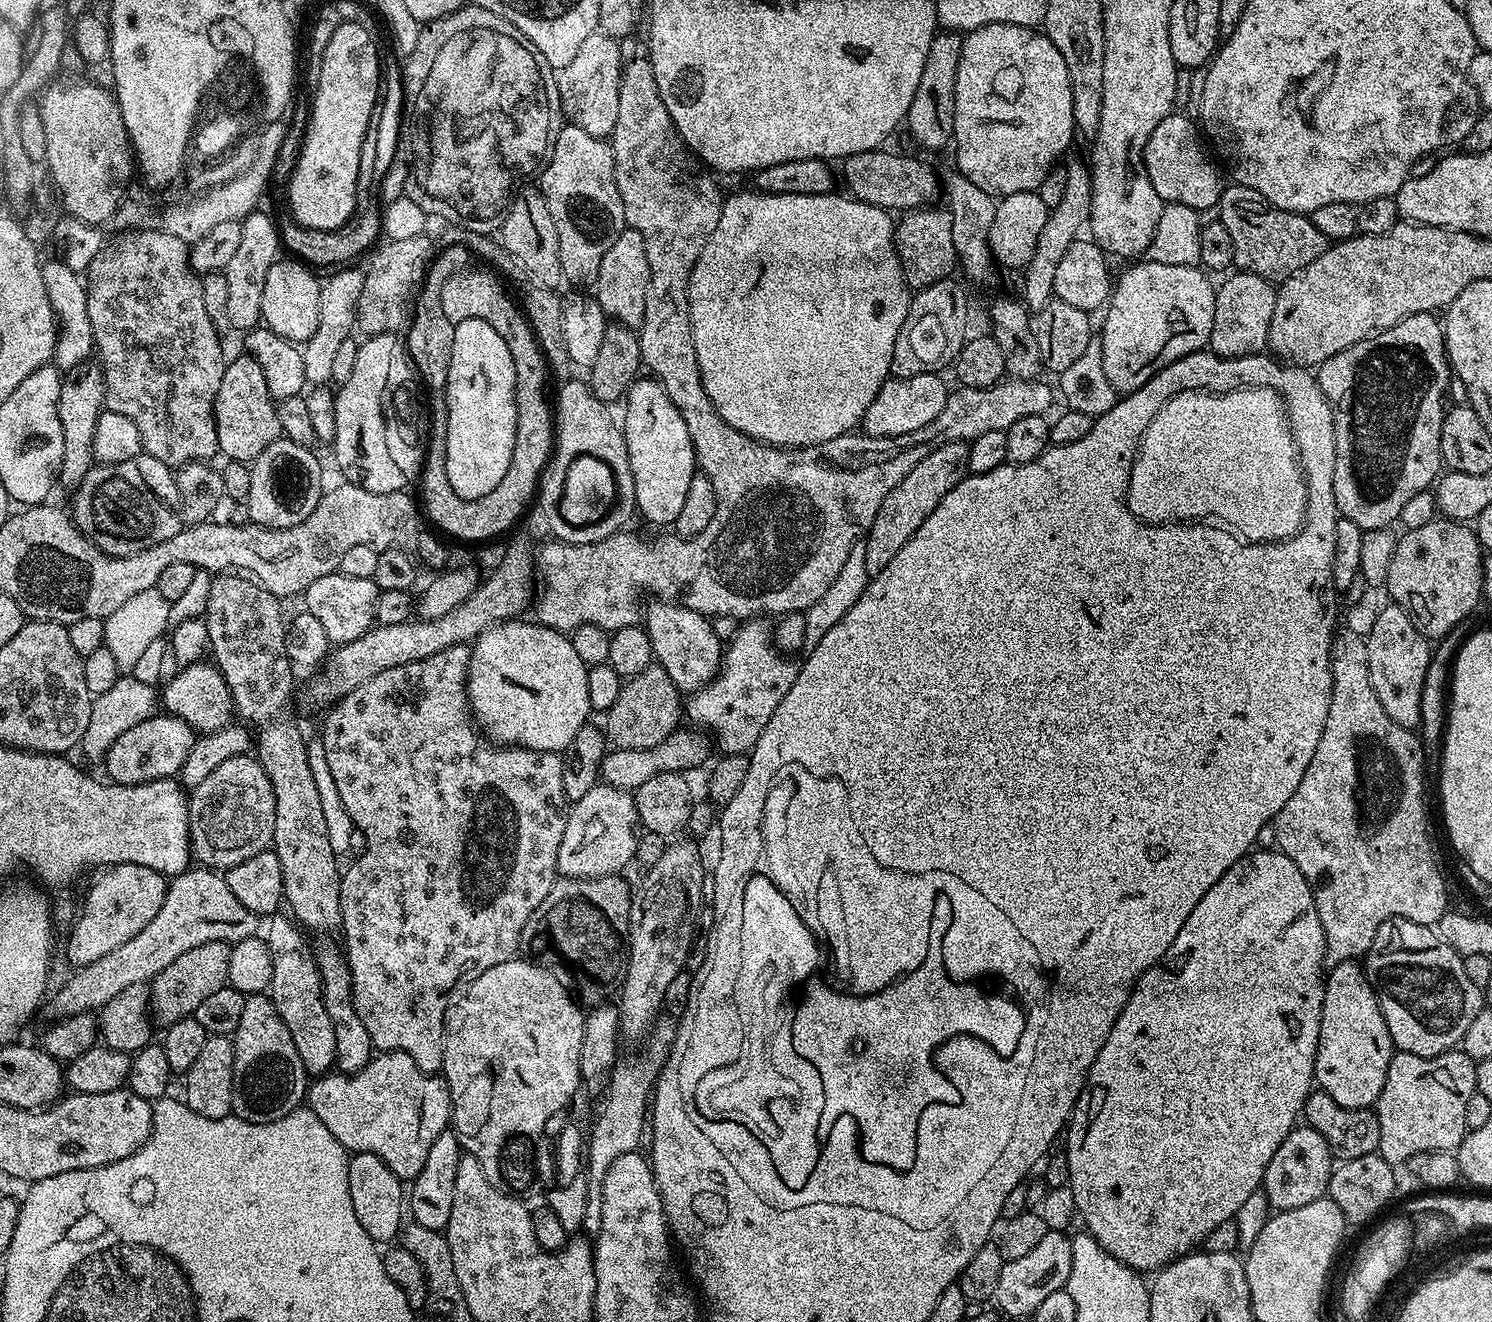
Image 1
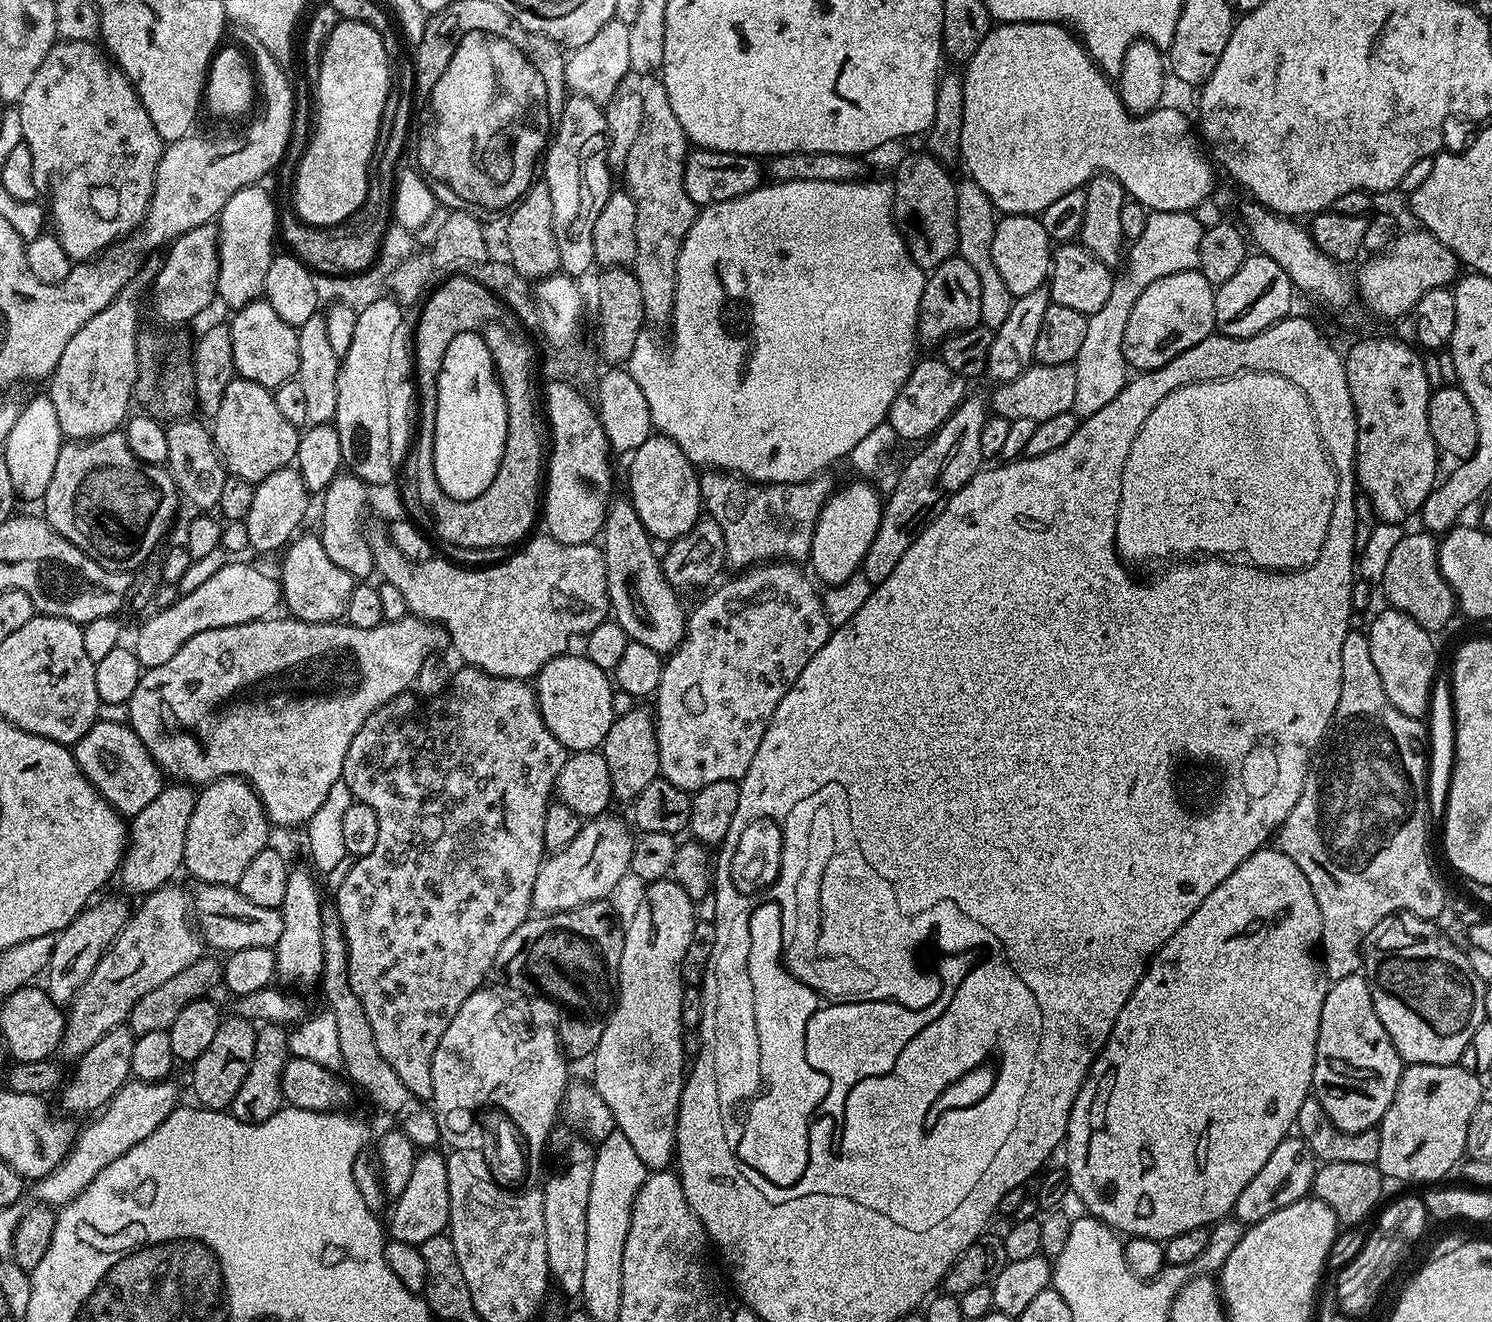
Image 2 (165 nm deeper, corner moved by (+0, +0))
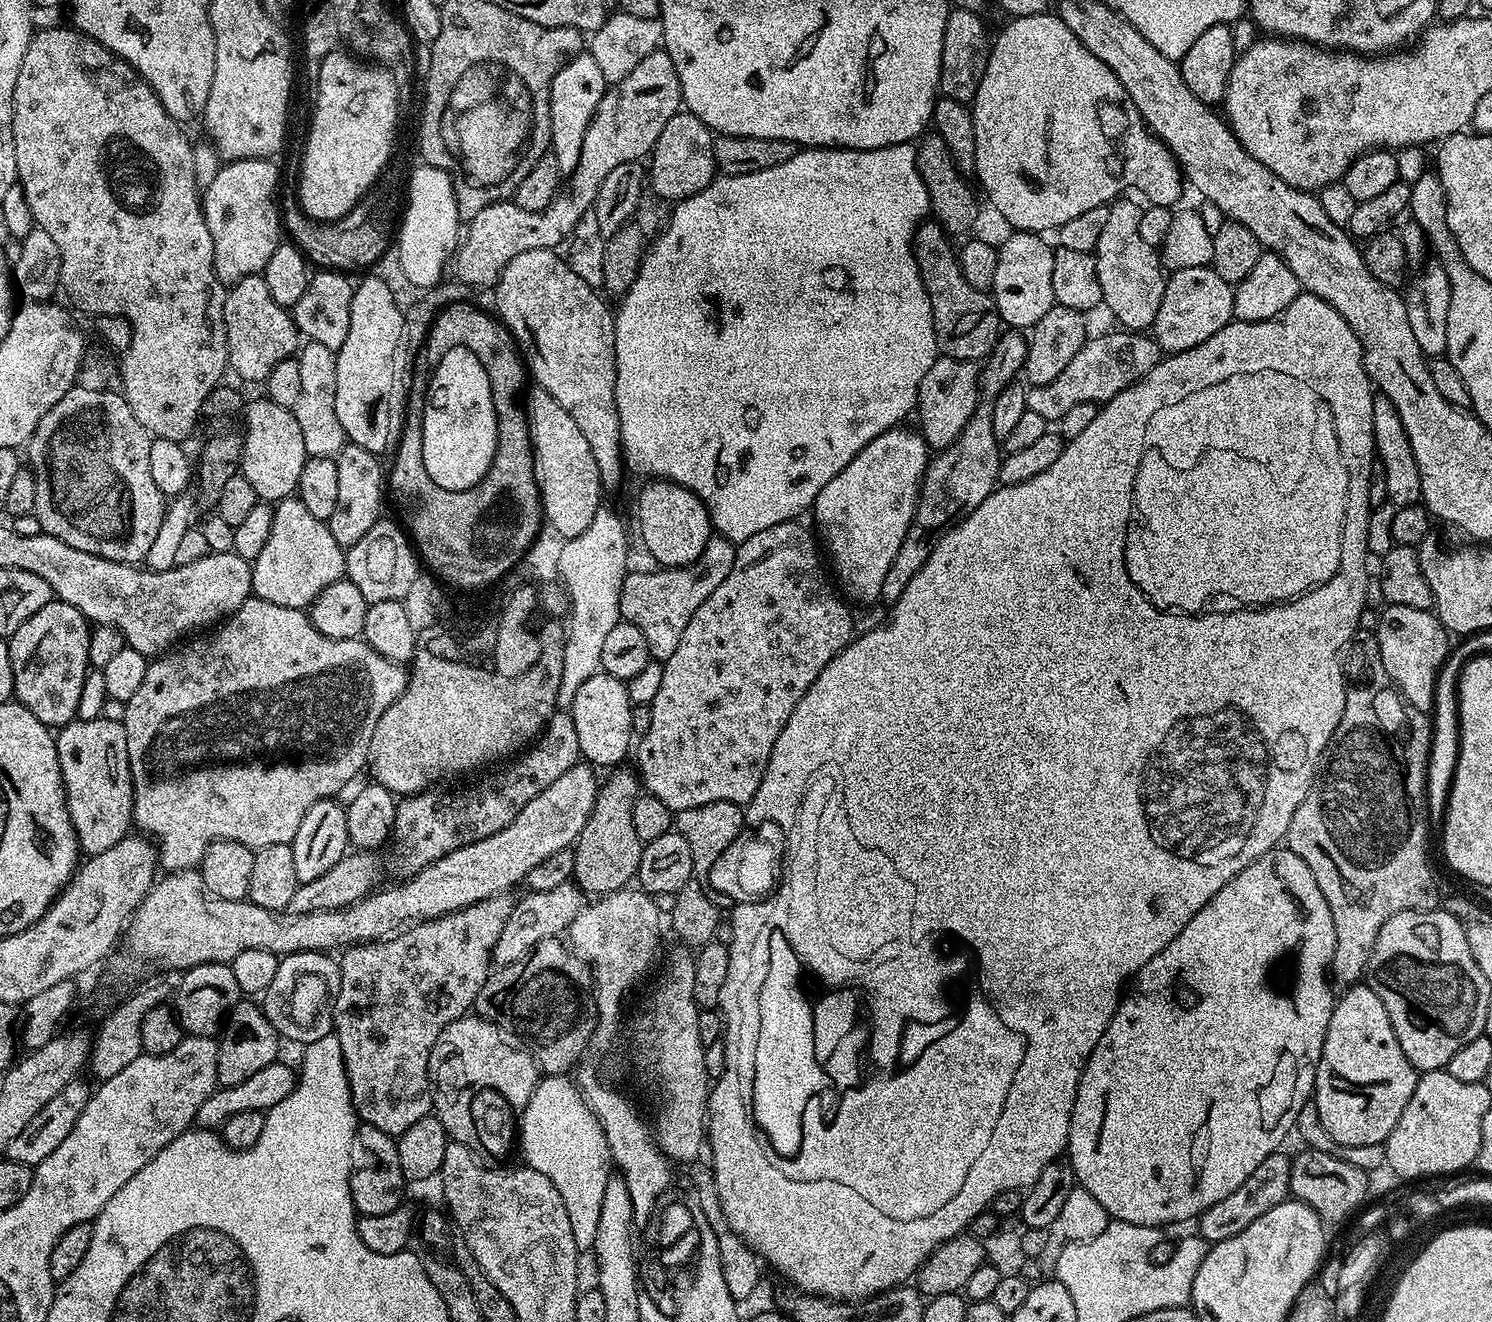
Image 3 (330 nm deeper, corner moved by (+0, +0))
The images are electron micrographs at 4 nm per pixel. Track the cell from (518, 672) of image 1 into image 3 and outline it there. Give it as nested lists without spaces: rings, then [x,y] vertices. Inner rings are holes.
[[[601,670],[586,678],[586,682],[582,682],[582,687],[578,690],[570,711],[574,718],[574,726],[578,730],[581,757],[589,765],[601,764],[604,770],[608,770],[625,763],[624,755],[627,754],[628,747],[630,752],[634,744],[632,707],[633,702],[628,696],[628,685],[625,681]]]

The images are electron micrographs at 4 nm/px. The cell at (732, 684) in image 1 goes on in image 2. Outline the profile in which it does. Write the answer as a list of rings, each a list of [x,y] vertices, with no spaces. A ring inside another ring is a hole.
[[[769,562],[758,564],[747,570],[741,571],[733,580],[725,582],[721,588],[713,587],[708,597],[697,606],[696,609],[689,611],[686,616],[686,631],[684,641],[664,660],[662,670],[662,682],[658,682],[658,690],[654,697],[654,719],[656,722],[656,737],[658,738],[658,758],[660,759],[660,776],[670,781],[674,786],[678,786],[686,793],[698,791],[702,786],[710,786],[710,782],[726,782],[727,780],[741,781],[750,767],[750,762],[757,753],[758,744],[762,740],[766,728],[774,716],[779,702],[785,698],[786,692],[794,686],[794,682],[806,669],[818,650],[828,641],[828,635],[832,633],[833,626],[827,618],[824,609],[824,601],[821,593],[816,593],[817,585],[810,579],[809,573],[803,572],[803,567],[797,566],[792,562]]]

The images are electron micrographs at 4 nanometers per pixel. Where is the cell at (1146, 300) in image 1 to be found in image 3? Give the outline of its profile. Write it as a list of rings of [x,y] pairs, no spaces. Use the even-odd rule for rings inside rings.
[[[1211,266],[1206,268],[1175,269],[1176,273],[1167,277],[1162,294],[1162,306],[1158,306],[1156,321],[1150,329],[1161,353],[1171,354],[1190,350],[1198,342],[1206,342],[1210,334],[1218,334],[1222,326],[1232,323],[1234,306],[1233,285],[1226,283]]]

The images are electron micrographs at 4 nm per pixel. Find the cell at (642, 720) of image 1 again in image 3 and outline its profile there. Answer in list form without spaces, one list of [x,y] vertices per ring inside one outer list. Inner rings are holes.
[[[620,766],[609,771],[596,789],[594,810],[582,826],[582,834],[576,840],[574,851],[574,883],[581,892],[599,898],[609,892],[621,891],[637,879],[640,871],[642,841],[634,834],[634,802],[642,794],[639,775]]]

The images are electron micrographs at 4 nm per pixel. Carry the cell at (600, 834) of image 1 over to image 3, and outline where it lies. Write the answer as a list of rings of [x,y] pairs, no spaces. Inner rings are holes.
[[[572,882],[554,886],[554,890],[524,894],[521,900],[517,899],[512,905],[510,918],[506,918],[506,926],[502,929],[502,934],[498,937],[498,942],[492,951],[493,961],[500,966],[521,963],[538,942],[551,940],[567,933],[574,918],[578,918],[578,914],[585,906],[585,893]]]

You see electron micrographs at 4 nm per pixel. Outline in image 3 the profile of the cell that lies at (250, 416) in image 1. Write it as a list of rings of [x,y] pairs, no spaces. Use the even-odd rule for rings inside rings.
[[[267,398],[247,401],[242,413],[244,449],[240,459],[240,472],[254,486],[257,497],[264,502],[289,499],[299,489],[302,466],[308,461],[306,442],[298,427],[298,418],[291,408],[278,406]]]

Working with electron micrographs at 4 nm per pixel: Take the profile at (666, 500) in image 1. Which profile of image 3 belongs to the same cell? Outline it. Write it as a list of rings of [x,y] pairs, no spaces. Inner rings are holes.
[[[653,479],[640,492],[636,516],[640,519],[640,540],[644,548],[662,568],[685,568],[706,550],[706,542],[714,534],[708,508],[688,488],[672,480]]]

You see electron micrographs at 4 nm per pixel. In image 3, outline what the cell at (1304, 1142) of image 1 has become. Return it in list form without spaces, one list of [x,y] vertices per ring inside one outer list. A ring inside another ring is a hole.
[[[1277,1150],[1270,1154],[1270,1158],[1265,1158],[1262,1161],[1262,1166],[1258,1166],[1258,1170],[1254,1170],[1254,1174],[1250,1174],[1250,1178],[1246,1178],[1246,1182],[1242,1182],[1242,1186],[1238,1186],[1238,1190],[1234,1190],[1234,1194],[1226,1194],[1226,1198],[1222,1198],[1222,1202],[1214,1202],[1214,1206],[1210,1206],[1210,1210],[1206,1210],[1201,1216],[1198,1217],[1198,1225],[1200,1224],[1200,1228],[1198,1228],[1198,1234],[1202,1237],[1203,1240],[1207,1240],[1209,1245],[1217,1244],[1218,1242],[1222,1242],[1226,1238],[1234,1238],[1234,1234],[1242,1234],[1242,1230],[1246,1230],[1246,1226],[1250,1226],[1250,1222],[1254,1222],[1258,1219],[1262,1214],[1266,1214],[1266,1210],[1270,1210],[1274,1206],[1278,1206],[1284,1200],[1289,1199],[1292,1187],[1290,1186],[1290,1170],[1292,1169],[1292,1156],[1286,1154],[1283,1156],[1283,1151]]]

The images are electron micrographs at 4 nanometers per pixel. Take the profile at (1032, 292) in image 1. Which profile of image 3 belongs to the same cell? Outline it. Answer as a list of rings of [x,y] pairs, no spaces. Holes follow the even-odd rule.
[[[1008,330],[1001,335],[992,348],[992,355],[983,361],[980,374],[982,399],[970,422],[966,422],[962,434],[958,434],[949,448],[939,449],[929,459],[910,530],[906,530],[906,538],[902,538],[898,555],[894,557],[894,562],[890,562],[890,570],[886,570],[886,582],[882,582],[880,600],[886,602],[885,605],[896,604],[898,598],[902,598],[902,590],[906,590],[906,586],[910,586],[910,578],[914,578],[914,574],[922,570],[926,558],[930,558],[934,546],[945,532],[953,524],[969,516],[975,508],[982,506],[985,498],[996,491],[1000,479],[1002,444],[994,434],[992,404],[1000,397],[1004,387],[1021,375],[1029,341],[1029,337],[1020,330]]]

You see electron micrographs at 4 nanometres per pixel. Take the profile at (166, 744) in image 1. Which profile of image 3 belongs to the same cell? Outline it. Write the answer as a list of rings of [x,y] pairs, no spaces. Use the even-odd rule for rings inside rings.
[[[103,718],[84,721],[71,720],[55,733],[58,750],[58,766],[62,770],[64,797],[70,814],[70,822],[76,831],[76,843],[85,857],[102,854],[110,846],[118,846],[122,838],[129,835],[132,822],[132,775],[126,750],[126,730],[123,723]]]

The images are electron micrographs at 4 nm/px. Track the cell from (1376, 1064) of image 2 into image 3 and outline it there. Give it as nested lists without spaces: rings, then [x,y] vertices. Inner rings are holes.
[[[1367,983],[1343,989],[1344,997],[1332,1005],[1330,1022],[1316,1067],[1314,1103],[1322,1126],[1342,1146],[1384,1144],[1390,1130],[1398,1126],[1418,1079],[1416,1067],[1402,1054],[1394,1026],[1382,1006],[1382,998]]]

